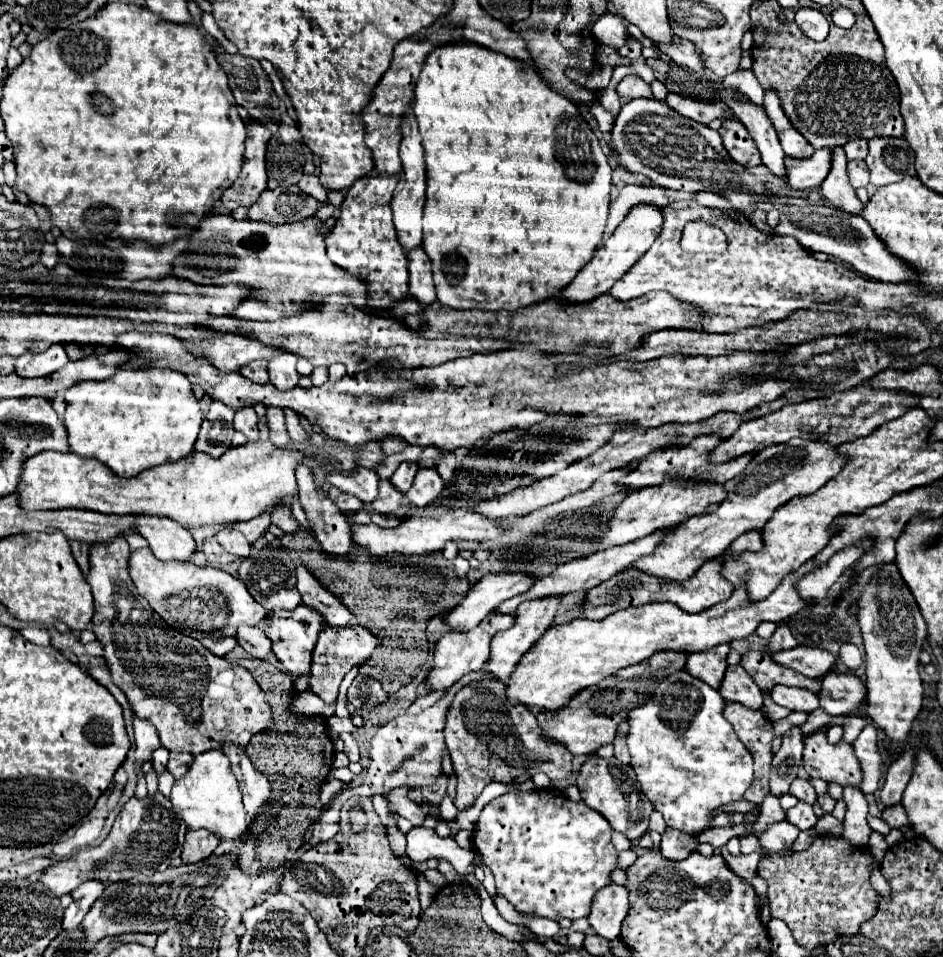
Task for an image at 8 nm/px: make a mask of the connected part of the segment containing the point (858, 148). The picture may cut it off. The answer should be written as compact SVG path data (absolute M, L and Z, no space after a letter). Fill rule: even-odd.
M850 140L842 148L844 148L848 160L854 160L854 158L862 158L864 160L866 154L868 154L868 140Z

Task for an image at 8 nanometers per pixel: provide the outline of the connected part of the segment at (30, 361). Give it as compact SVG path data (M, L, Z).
M52 346L44 352L24 352L16 358L18 376L48 376L68 362L64 346Z

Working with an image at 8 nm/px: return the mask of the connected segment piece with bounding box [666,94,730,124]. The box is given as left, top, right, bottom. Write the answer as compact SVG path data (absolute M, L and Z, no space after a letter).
M668 94L666 102L668 102L668 106L672 106L682 116L686 116L690 120L696 120L700 124L710 124L714 118L730 116L730 110L722 100L718 100L718 106L714 106L714 104L706 104L706 102L696 102L696 100L684 98L680 94Z

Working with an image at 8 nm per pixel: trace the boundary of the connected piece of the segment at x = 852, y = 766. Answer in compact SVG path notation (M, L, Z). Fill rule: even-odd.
M824 730L806 736L802 766L810 778L854 788L862 782L862 768L852 746L846 742L828 744Z

